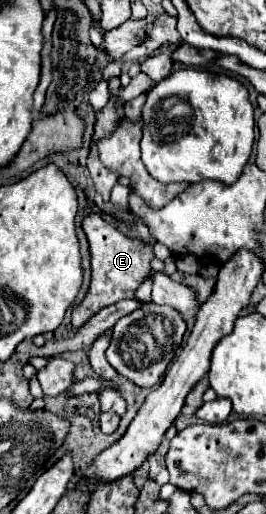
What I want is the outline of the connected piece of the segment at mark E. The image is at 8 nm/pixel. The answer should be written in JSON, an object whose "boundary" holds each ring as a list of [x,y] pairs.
{"boundary":[[[90,213],[84,219],[82,227],[84,227],[84,233],[86,233],[88,241],[90,241],[90,253],[92,253],[92,283],[90,283],[90,289],[88,289],[88,295],[84,297],[84,301],[72,311],[72,327],[76,331],[92,315],[96,315],[96,311],[104,309],[106,305],[112,305],[112,303],[118,303],[122,299],[134,297],[134,293],[140,287],[140,283],[152,271],[150,261],[154,259],[152,245],[144,245],[144,243],[138,243],[134,239],[124,237],[110,223],[106,223],[100,217],[100,213]]]}

